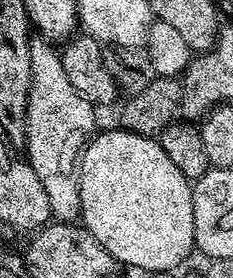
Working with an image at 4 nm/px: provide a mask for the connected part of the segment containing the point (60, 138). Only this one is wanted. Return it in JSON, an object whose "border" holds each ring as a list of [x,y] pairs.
{"border":[[[31,39],[28,58],[30,89],[26,107],[24,156],[32,170],[36,170],[36,178],[40,178],[40,183],[44,185],[44,194],[48,194],[51,217],[58,222],[74,222],[80,216],[80,157],[83,148],[96,132],[96,108],[69,82],[61,64],[59,49],[51,41]]]}

